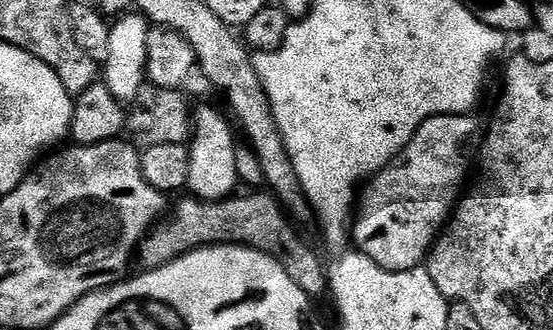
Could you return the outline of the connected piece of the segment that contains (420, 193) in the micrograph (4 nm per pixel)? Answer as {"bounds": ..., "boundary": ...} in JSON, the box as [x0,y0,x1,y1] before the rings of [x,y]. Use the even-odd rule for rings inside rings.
{"bounds":[353,115,481,273],"boundary":[[[475,115],[430,117],[428,121],[421,123],[410,143],[381,172],[366,182],[357,201],[357,212],[353,217],[354,248],[369,259],[373,259],[373,263],[377,263],[385,271],[400,273],[420,268],[426,262],[432,245],[443,232],[460,200],[467,168],[470,165],[472,168],[480,141],[481,125],[479,129],[479,121]]]}

